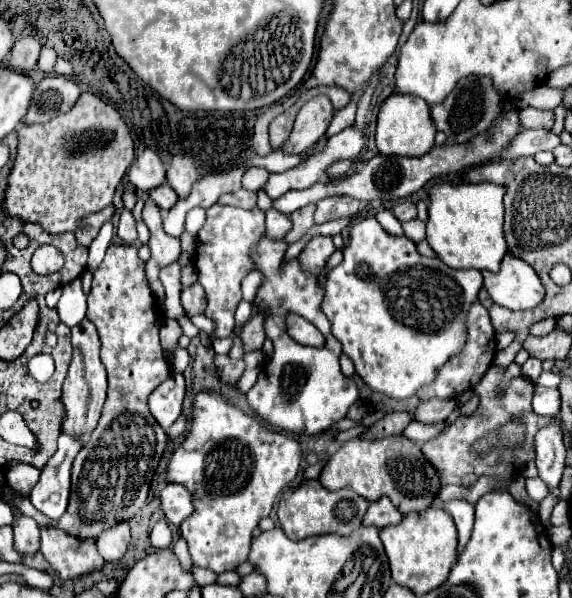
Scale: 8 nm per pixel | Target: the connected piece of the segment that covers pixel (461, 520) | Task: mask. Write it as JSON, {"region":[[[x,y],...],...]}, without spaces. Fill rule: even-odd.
{"region":[[[450,501],[444,505],[444,509],[454,517],[456,529],[458,529],[458,555],[464,551],[464,547],[470,541],[472,525],[474,525],[474,507],[466,501]]]}

